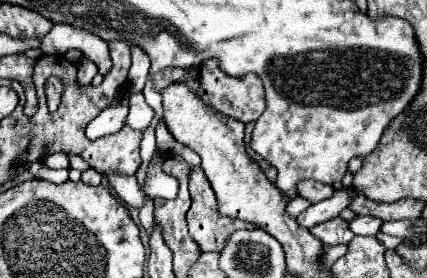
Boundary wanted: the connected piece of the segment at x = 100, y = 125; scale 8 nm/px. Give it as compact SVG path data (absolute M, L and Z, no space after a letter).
M119 89L119 95L111 101L113 105L103 109L99 117L95 117L89 125L87 125L87 137L89 139L99 139L103 135L111 135L119 129L123 129L125 121L127 121L127 113L129 113L129 93L127 89Z

